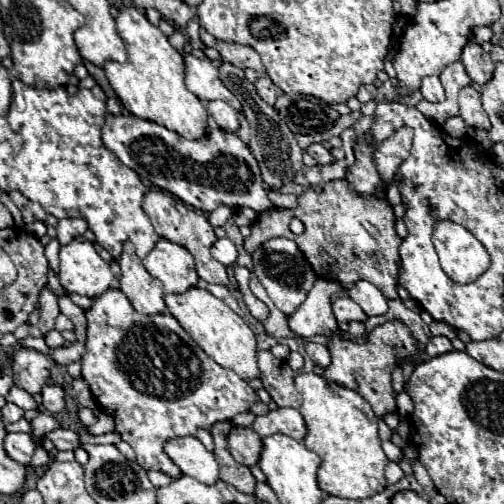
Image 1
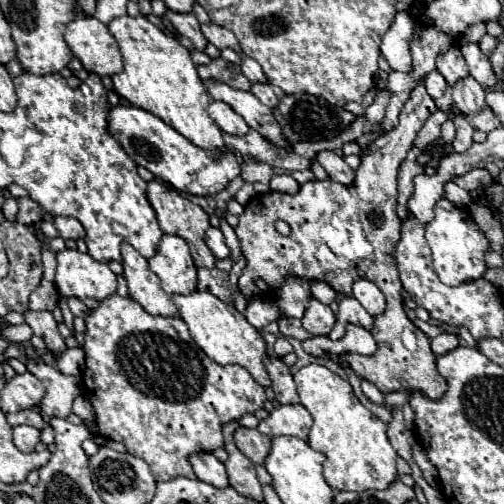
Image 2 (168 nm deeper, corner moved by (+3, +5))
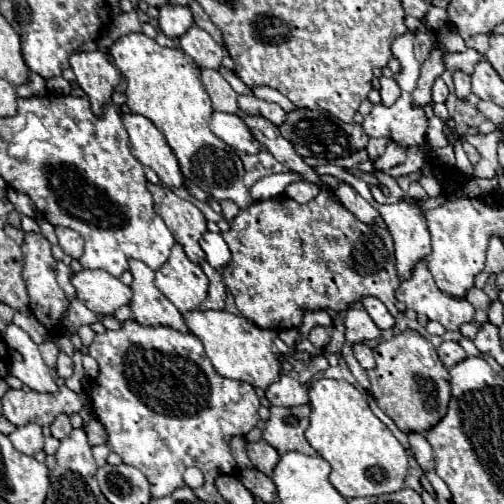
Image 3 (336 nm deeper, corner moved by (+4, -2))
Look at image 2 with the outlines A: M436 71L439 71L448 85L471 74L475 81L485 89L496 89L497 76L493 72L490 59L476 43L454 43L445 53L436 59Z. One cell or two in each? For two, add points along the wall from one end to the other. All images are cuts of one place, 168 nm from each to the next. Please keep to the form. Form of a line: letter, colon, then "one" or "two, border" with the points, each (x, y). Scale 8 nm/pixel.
A: two, border (460, 45), (459, 50), (470, 73)

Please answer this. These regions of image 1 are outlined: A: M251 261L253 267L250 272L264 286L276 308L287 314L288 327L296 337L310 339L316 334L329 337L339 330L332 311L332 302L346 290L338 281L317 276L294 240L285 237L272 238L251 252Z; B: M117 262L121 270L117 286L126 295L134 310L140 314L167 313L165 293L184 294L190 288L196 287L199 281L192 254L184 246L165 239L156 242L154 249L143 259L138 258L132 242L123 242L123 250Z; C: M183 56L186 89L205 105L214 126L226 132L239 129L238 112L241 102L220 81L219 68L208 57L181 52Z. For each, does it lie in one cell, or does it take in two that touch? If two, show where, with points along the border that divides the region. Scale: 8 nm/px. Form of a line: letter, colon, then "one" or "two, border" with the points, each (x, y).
A: two, border (318, 276), (300, 305), (287, 315)
B: two, border (142, 259), (142, 265), (161, 283), (165, 292)
C: two, border (204, 104), (210, 99), (221, 99), (238, 111)

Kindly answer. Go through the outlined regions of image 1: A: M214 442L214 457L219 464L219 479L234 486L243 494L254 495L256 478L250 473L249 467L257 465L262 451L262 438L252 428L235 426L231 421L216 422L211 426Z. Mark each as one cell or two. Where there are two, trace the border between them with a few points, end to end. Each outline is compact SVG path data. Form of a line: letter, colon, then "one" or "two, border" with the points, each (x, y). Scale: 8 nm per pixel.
A: two, border (233, 425), (226, 434), (227, 451), (237, 461), (248, 467)

